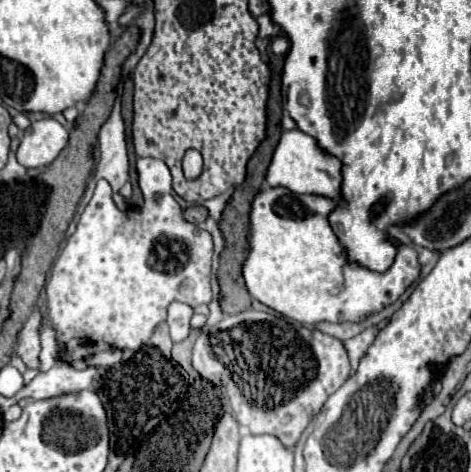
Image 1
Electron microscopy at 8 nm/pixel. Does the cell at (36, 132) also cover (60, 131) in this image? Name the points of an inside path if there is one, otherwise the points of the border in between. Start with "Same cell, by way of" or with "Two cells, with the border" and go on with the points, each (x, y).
Same cell, by way of (48, 127)

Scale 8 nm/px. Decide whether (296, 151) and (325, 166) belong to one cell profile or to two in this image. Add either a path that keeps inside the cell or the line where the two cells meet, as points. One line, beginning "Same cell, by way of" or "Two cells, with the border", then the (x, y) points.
Same cell, by way of (311, 158)

